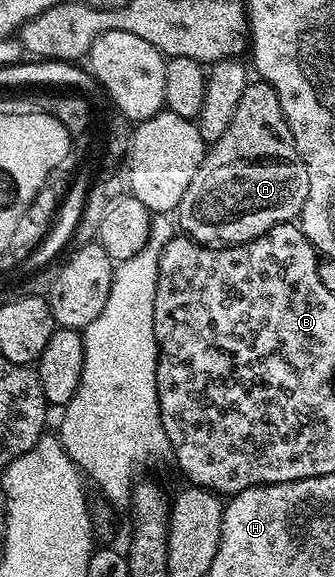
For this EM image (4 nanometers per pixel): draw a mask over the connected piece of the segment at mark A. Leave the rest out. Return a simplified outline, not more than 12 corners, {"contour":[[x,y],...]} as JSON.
{"contour":[[258,79],[206,150],[176,225],[239,245],[293,222],[308,171]]}

